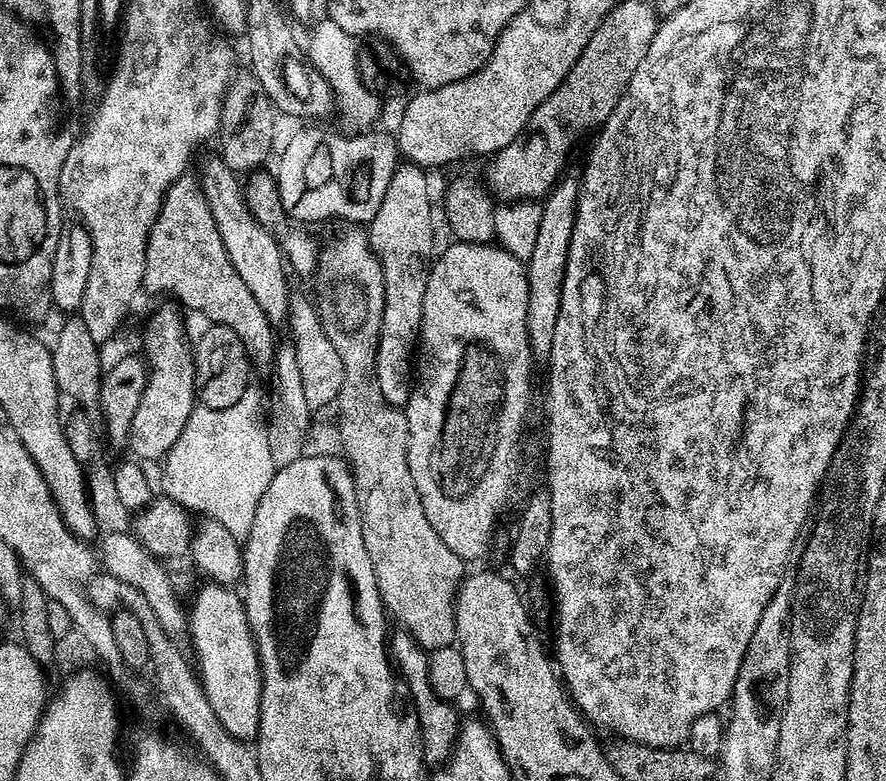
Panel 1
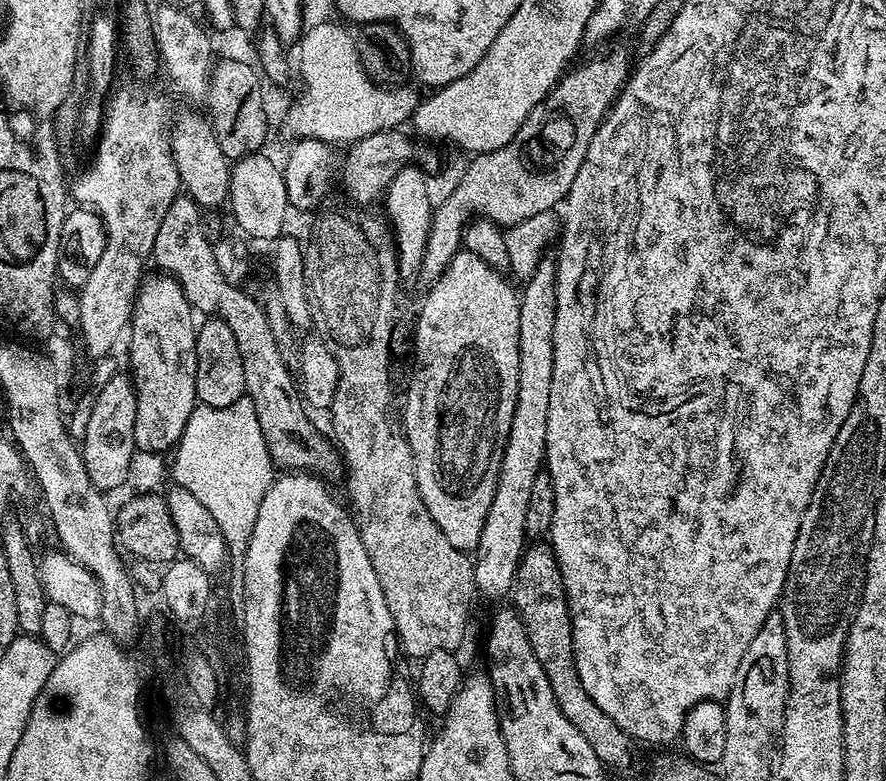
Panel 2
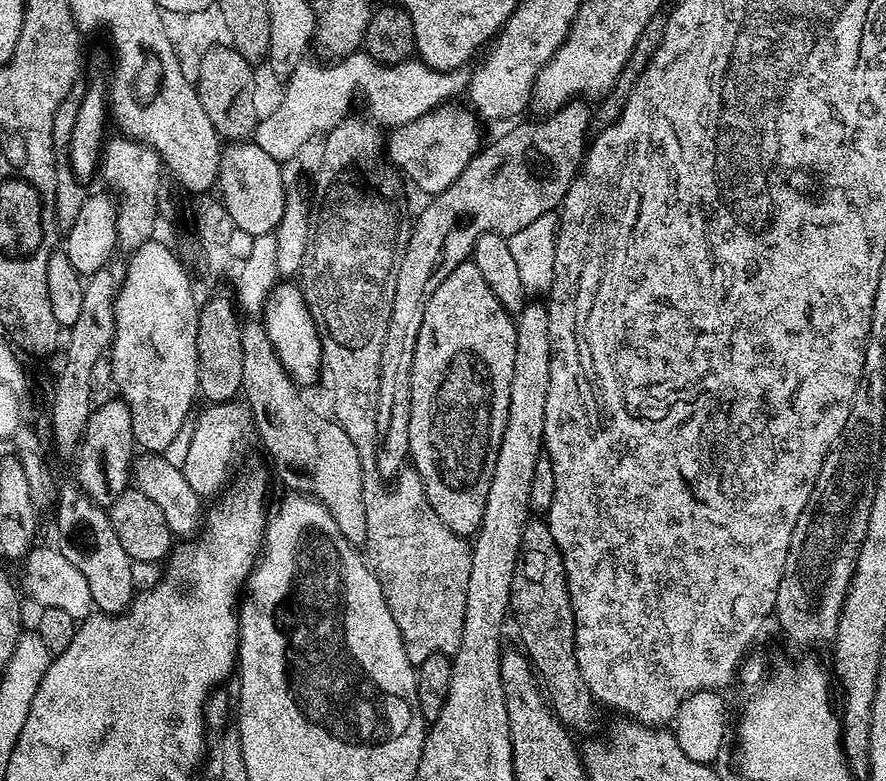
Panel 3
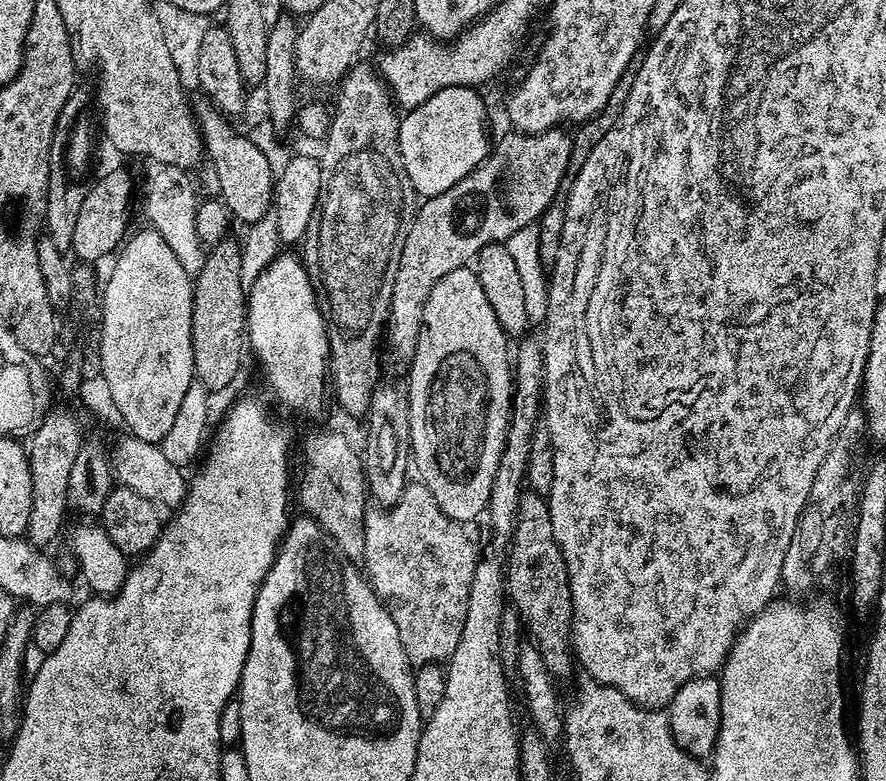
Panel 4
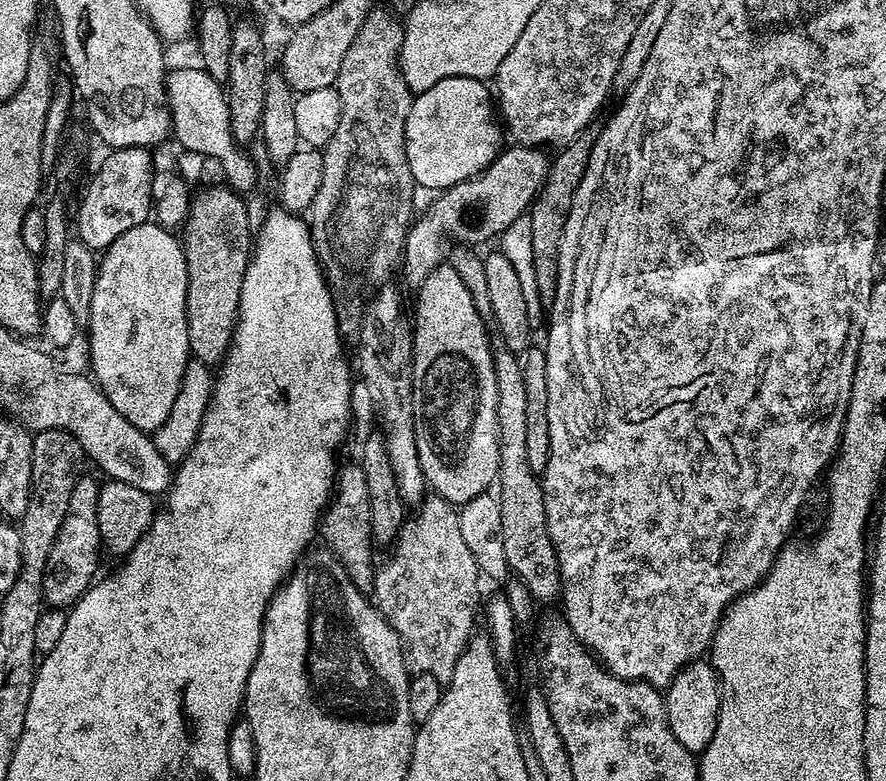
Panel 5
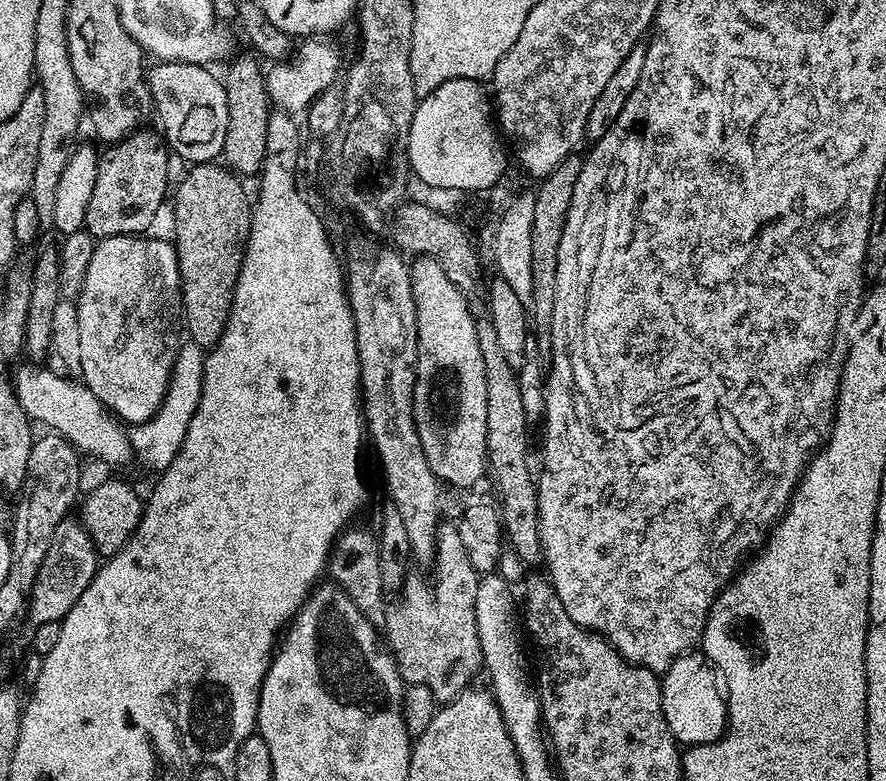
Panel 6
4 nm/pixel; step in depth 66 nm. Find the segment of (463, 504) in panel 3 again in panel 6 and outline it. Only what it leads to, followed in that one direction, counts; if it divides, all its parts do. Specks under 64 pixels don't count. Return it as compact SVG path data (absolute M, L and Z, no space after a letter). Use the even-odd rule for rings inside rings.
M418 256L411 261L412 293L416 307L416 325L418 326L418 358L416 359L416 381L414 382L414 422L418 426L418 438L422 438L422 450L426 450L426 462L430 462L430 470L436 479L445 485L453 484L456 488L472 488L480 479L485 479L488 472L488 447L486 446L486 369L483 366L482 353L478 348L478 337L475 334L474 318L468 309L466 298L446 278L446 269L429 256Z

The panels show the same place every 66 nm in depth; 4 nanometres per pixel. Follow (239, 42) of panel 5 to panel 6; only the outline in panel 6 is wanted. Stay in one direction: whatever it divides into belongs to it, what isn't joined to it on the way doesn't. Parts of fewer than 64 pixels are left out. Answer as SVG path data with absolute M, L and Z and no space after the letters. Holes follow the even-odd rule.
M237 55L227 65L227 67L229 66L228 73L222 76L226 92L227 109L229 110L222 160L231 171L241 178L247 178L247 176L255 177L259 173L260 167L264 164L266 126L268 125L268 114L270 111L264 72L262 67L260 68L261 61L255 55L249 55L240 57Z

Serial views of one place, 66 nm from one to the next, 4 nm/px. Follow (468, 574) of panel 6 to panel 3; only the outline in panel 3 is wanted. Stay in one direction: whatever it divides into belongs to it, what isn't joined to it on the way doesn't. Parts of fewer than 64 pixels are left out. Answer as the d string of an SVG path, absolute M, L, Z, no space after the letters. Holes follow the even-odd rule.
M415 467L403 468L391 481L392 488L384 484L387 483L376 478L364 482L366 559L382 586L390 614L394 614L410 662L418 666L430 658L430 654L451 658L462 642L471 543L454 534L454 530L434 514L434 506L430 506L426 498L424 483Z

